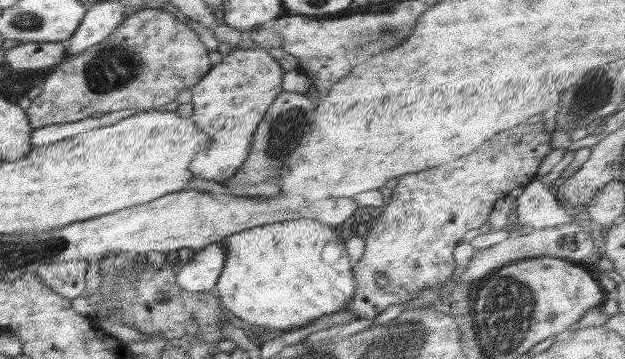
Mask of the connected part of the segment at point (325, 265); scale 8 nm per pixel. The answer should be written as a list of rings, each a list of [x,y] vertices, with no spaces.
[[[300,218],[253,227],[223,238],[219,243],[227,248],[227,261],[214,289],[222,305],[255,328],[277,331],[302,329],[321,317],[343,311],[355,295],[357,282],[354,265],[349,262],[347,250],[341,246],[333,228],[324,222]]]

